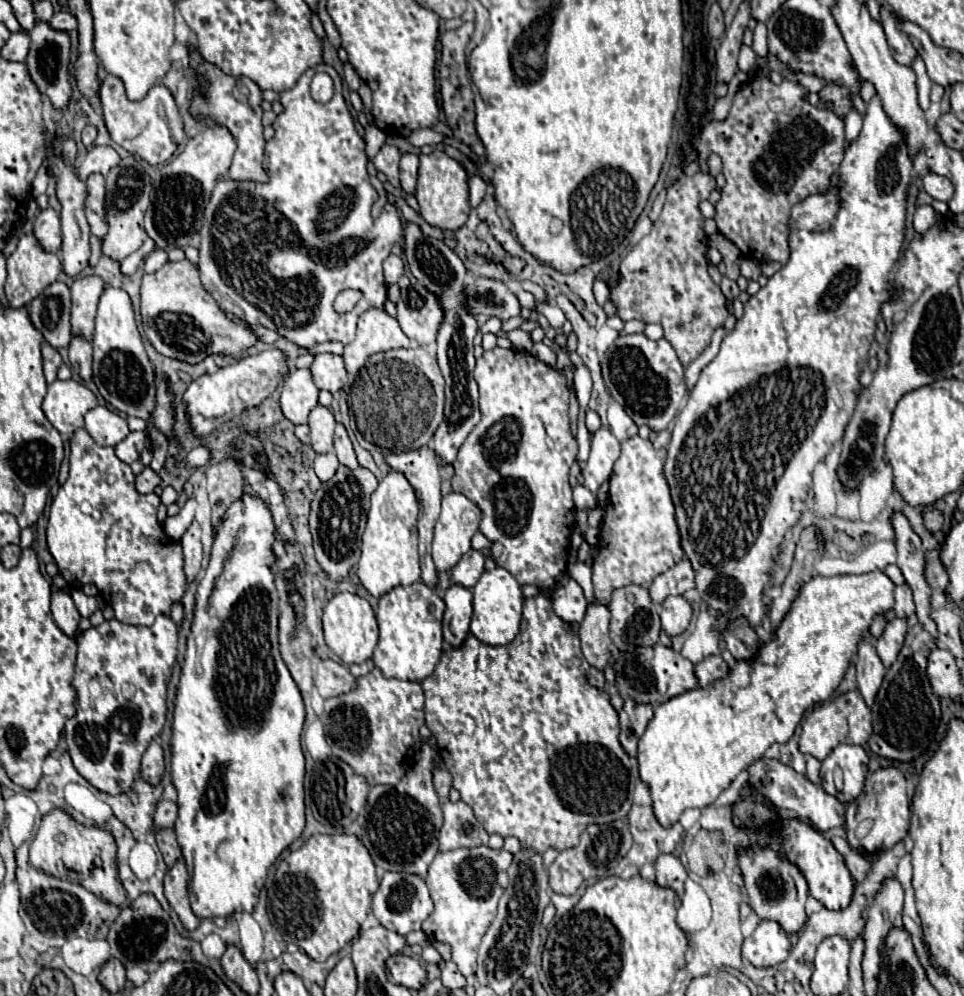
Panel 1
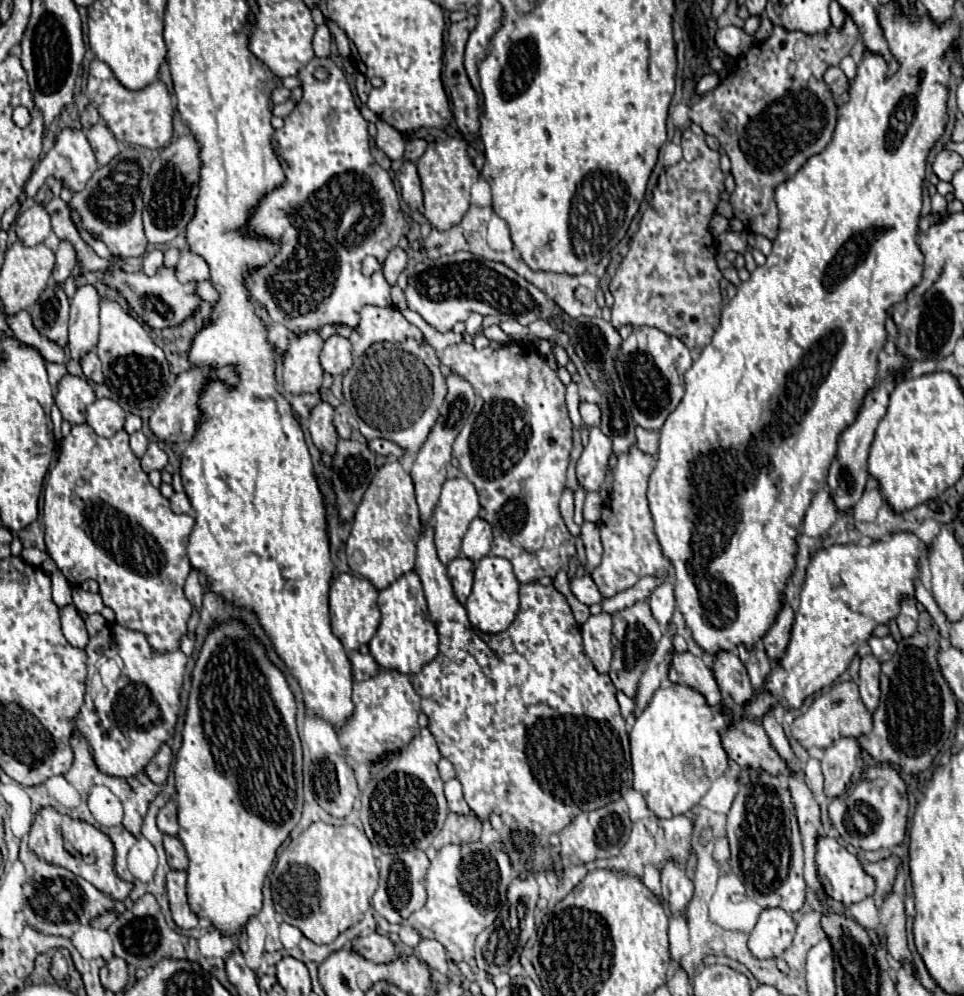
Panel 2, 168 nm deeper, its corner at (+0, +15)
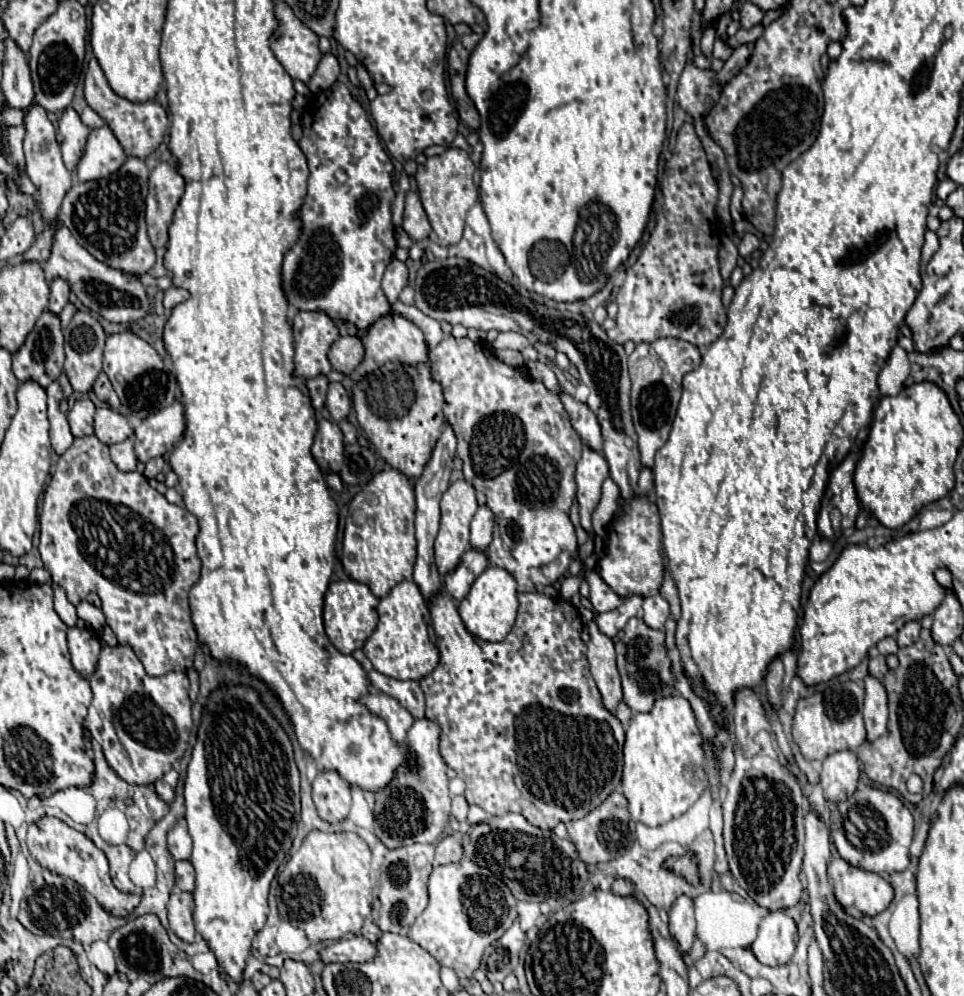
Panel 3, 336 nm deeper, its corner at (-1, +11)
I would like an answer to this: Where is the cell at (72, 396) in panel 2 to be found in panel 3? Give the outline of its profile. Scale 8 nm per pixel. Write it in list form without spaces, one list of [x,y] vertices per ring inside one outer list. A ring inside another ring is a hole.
[[[82,398],[72,406],[72,410],[68,412],[68,422],[70,422],[70,430],[76,438],[94,434],[94,426],[92,426],[94,412],[96,412],[96,408],[88,398]]]

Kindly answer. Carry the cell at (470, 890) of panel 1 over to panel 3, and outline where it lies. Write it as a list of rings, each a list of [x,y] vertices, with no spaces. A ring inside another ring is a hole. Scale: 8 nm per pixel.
[[[462,858],[458,864],[432,870],[428,894],[430,904],[410,926],[408,938],[428,950],[442,966],[452,968],[460,980],[472,978],[484,950],[500,940],[516,920],[518,912],[512,892],[488,868]]]

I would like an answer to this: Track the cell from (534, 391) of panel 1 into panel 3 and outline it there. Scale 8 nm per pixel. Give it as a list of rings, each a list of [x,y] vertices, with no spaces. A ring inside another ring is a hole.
[[[446,336],[438,346],[430,348],[428,364],[432,378],[444,392],[444,416],[458,438],[456,454],[464,462],[464,478],[486,494],[486,504],[496,516],[502,544],[500,552],[494,544],[488,546],[488,556],[492,564],[514,576],[518,592],[542,592],[568,572],[570,558],[578,548],[568,514],[576,496],[574,472],[582,456],[582,440],[574,432],[558,396],[552,396],[544,384],[530,380],[520,368],[500,362],[484,344],[472,342],[470,338]]]

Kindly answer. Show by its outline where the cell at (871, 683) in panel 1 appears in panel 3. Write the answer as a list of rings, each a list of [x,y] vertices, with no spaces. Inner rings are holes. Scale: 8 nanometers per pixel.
[[[870,674],[864,678],[866,698],[864,698],[864,724],[868,732],[868,740],[876,740],[886,732],[888,724],[888,700],[886,690],[880,680]]]

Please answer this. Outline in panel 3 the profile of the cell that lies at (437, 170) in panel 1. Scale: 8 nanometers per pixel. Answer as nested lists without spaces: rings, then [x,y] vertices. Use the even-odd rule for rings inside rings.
[[[448,148],[442,156],[432,156],[426,164],[418,166],[416,182],[420,202],[428,214],[434,234],[438,236],[440,246],[458,244],[464,230],[464,218],[472,204],[478,200],[478,190],[474,186],[474,164],[468,160],[468,152],[460,148]]]

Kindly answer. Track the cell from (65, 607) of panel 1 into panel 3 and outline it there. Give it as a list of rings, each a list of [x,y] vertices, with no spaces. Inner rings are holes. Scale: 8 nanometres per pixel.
[[[74,626],[68,630],[68,648],[70,648],[74,670],[80,676],[90,678],[96,670],[98,654],[102,650],[100,638],[94,636],[90,630],[80,630]]]

